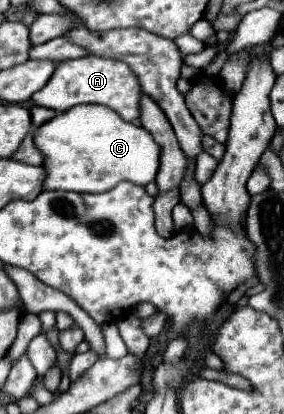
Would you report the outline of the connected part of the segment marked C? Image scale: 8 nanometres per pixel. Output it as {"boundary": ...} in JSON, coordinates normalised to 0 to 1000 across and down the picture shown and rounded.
{"boundary":[[[261,254],[120,316],[120,350],[155,374],[155,457],[359,466],[423,437],[521,447],[556,413],[563,355],[507,307],[444,297],[387,258]]]}

